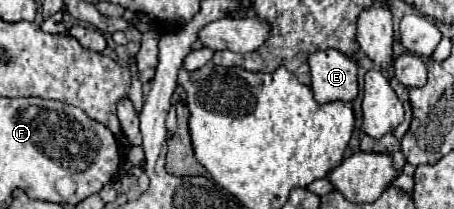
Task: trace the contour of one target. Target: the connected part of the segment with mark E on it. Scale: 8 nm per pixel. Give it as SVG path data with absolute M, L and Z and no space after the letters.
M323 50L323 52L315 52L309 56L309 66L311 66L311 90L315 94L315 100L319 104L325 102L351 102L357 98L357 62L343 56L343 52L339 50Z

